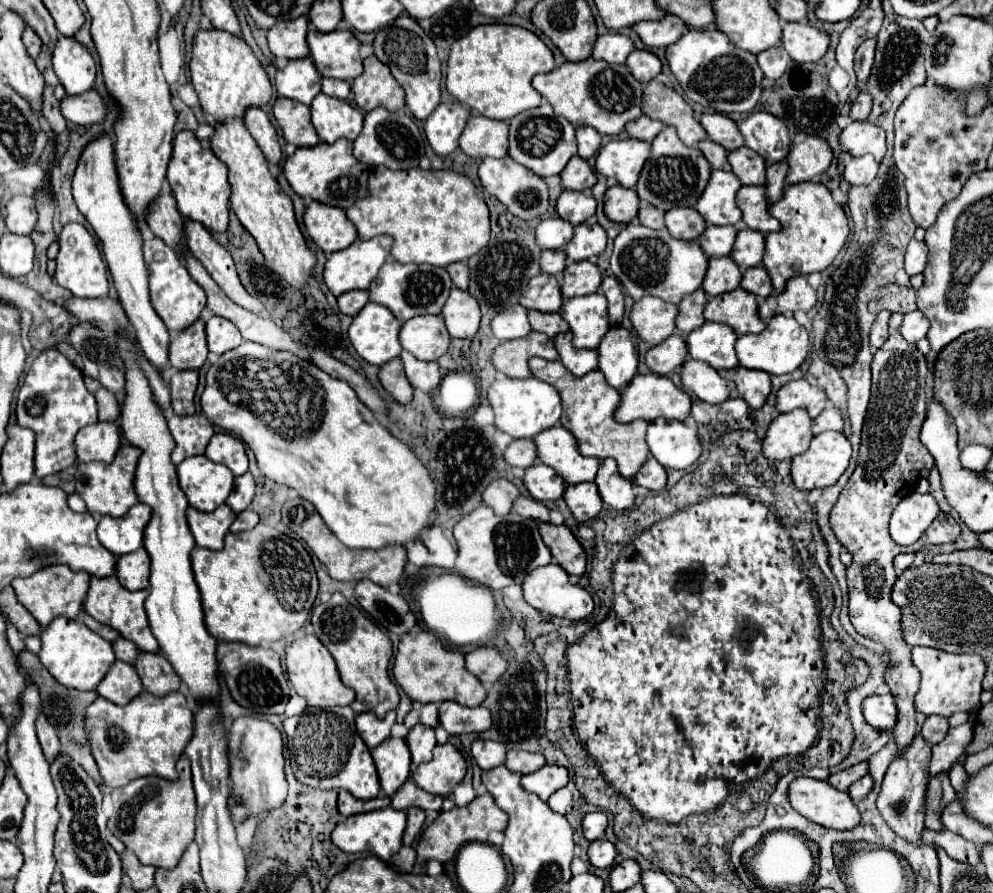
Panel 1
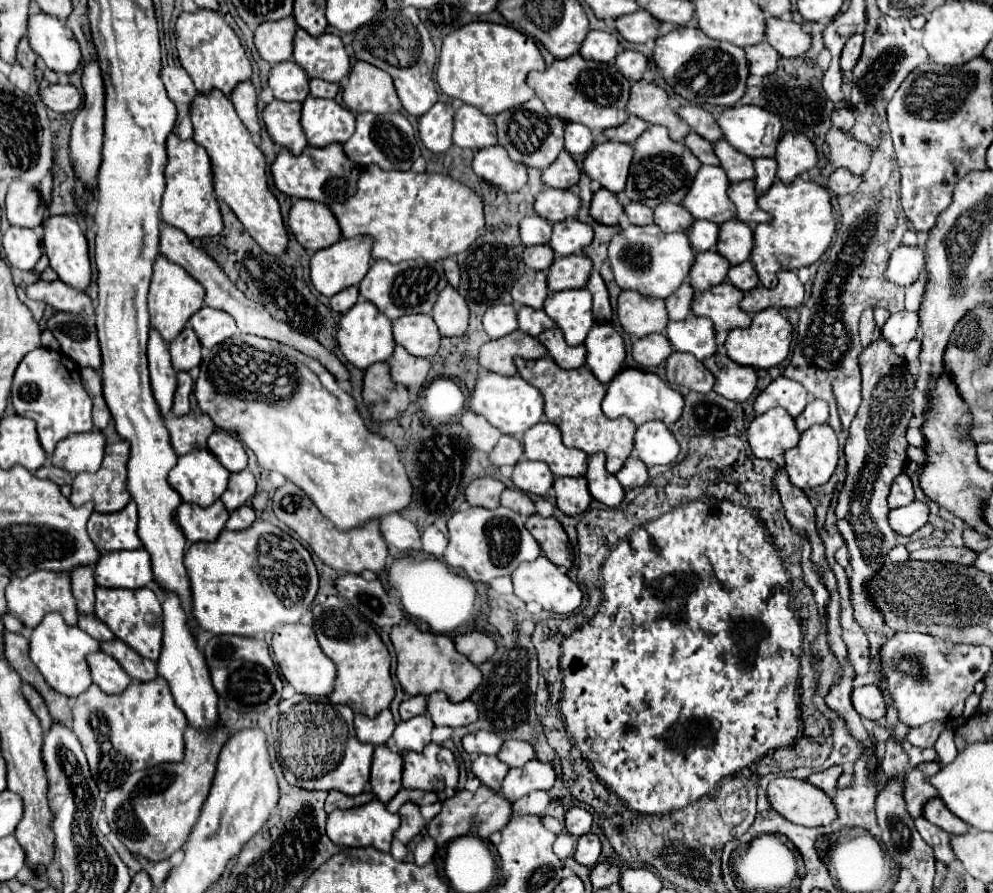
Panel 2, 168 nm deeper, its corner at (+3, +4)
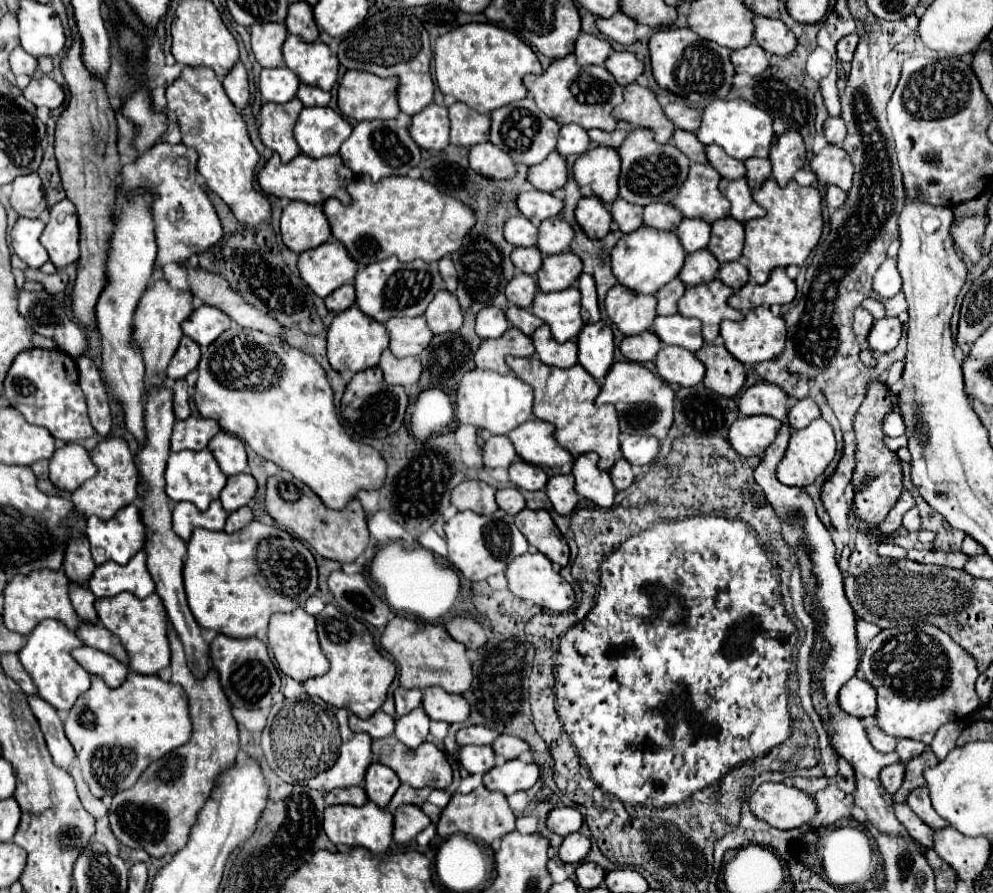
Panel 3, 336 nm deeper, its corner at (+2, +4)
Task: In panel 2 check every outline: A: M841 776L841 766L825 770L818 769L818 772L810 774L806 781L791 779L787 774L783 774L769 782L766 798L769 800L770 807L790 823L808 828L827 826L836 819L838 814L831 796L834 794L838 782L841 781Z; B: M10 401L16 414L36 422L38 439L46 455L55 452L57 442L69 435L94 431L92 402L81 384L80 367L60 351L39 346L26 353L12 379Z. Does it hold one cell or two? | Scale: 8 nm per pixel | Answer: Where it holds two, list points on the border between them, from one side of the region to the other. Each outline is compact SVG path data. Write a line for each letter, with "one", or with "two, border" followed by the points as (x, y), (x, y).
A: two, border (806, 781), (821, 788), (830, 797)
B: one

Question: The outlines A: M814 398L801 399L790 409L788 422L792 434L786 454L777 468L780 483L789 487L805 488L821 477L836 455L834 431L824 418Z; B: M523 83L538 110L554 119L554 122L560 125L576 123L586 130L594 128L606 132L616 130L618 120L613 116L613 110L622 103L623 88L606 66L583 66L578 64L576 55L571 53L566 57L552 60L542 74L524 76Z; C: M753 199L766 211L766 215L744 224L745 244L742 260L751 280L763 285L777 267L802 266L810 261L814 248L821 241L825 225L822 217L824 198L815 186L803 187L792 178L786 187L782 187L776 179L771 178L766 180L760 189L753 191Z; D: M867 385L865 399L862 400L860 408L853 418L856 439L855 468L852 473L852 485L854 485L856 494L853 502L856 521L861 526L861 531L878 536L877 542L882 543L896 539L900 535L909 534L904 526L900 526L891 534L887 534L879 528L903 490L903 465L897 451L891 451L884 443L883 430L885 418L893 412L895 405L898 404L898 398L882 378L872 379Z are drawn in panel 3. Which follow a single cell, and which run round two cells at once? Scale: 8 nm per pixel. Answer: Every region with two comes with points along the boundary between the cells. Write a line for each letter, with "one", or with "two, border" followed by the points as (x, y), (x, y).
A: two, border (820, 418), (816, 418), (802, 428), (792, 431)
B: one
C: one
D: one

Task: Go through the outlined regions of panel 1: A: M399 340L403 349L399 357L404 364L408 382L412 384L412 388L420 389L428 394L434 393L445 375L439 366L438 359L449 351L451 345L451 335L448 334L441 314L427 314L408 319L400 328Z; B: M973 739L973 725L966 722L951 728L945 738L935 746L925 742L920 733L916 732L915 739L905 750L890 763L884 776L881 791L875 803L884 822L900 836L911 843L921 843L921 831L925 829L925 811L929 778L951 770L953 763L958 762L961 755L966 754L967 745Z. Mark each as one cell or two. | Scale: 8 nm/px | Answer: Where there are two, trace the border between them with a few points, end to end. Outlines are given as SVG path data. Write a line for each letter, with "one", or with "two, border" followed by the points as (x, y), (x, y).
A: two, border (403, 350), (411, 352), (422, 360), (437, 362)
B: two, border (933, 746), (928, 764), (930, 776)

